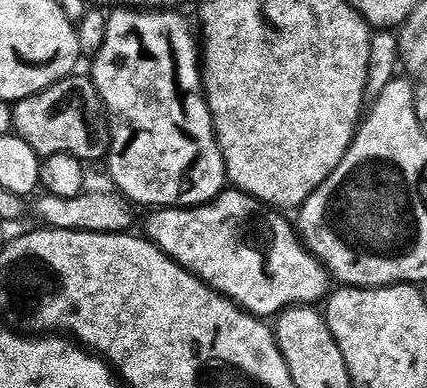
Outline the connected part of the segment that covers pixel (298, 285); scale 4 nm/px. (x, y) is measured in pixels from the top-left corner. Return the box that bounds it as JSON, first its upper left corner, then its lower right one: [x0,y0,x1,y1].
[145,188,332,320]

